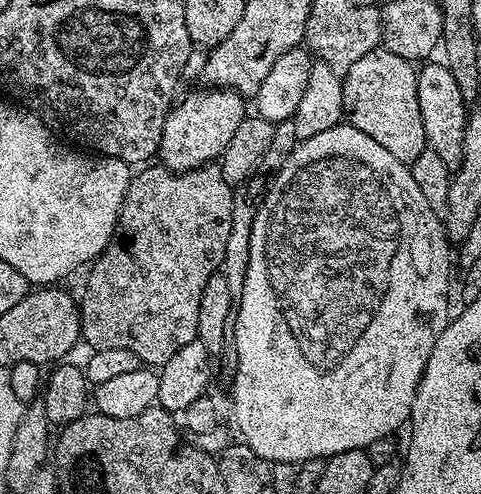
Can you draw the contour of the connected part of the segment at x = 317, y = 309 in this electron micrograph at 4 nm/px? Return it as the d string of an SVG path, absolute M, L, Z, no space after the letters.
M339 124L339 125L336 125L336 126L333 126L333 127L332 127L332 128L328 128L328 132L320 132L320 133L319 133L319 134L317 134L317 135L316 135L316 136L312 136L312 137L311 137L311 138L304 138L304 139L301 139L301 141L299 141L299 143L298 143L298 147L296 147L296 149L295 149L295 150L293 150L293 152L291 152L291 154L290 154L290 155L289 155L289 156L288 156L288 160L287 160L287 161L286 161L286 163L285 163L285 164L283 164L283 165L282 165L282 169L281 169L281 170L279 170L279 171L278 171L278 173L277 173L277 174L275 174L275 175L274 175L274 177L273 177L273 179L272 179L272 181L271 181L271 182L270 182L270 183L269 183L269 186L268 186L268 189L267 189L267 192L266 192L266 196L265 196L265 198L263 198L263 199L262 199L262 203L261 203L261 204L260 204L260 208L259 208L259 209L258 209L258 211L257 211L257 212L256 212L256 220L252 220L252 240L251 240L251 241L250 241L250 247L249 247L249 248L248 248L248 270L247 270L247 272L246 272L246 275L245 275L245 276L244 276L244 288L243 288L243 289L242 289L242 296L241 296L241 298L239 298L239 299L237 299L237 302L236 302L236 313L235 313L235 314L234 314L234 315L233 315L233 318L232 318L232 321L233 321L233 324L234 324L234 337L233 337L233 340L234 340L234 347L235 347L235 348L236 348L236 352L237 352L237 353L238 353L238 368L237 368L237 370L235 370L235 371L234 371L234 373L233 373L233 375L232 375L232 381L234 381L234 418L235 418L235 420L236 420L236 421L238 421L238 430L239 430L239 432L240 432L240 433L242 433L242 438L241 438L241 441L242 441L242 442L243 442L243 443L245 443L245 445L247 445L247 446L250 446L250 447L251 447L251 448L252 448L252 452L256 452L256 456L260 456L260 457L261 457L261 458L262 458L262 459L263 459L263 460L265 460L265 461L266 461L266 462L269 462L269 463L271 463L271 464L273 464L273 463L276 463L276 462L295 462L295 461L296 461L296 460L312 460L312 459L313 459L313 458L320 458L320 459L323 459L323 460L325 460L325 459L327 459L327 458L331 458L331 457L332 457L332 456L336 456L336 455L337 455L337 454L339 454L339 453L340 453L340 452L348 452L348 451L349 451L349 450L366 450L366 449L367 449L367 446L369 446L369 445L370 445L370 444L372 444L372 442L373 442L373 441L374 441L374 440L380 440L380 439L381 439L381 438L388 438L388 437L391 437L391 436L394 436L394 435L397 435L397 434L398 434L398 432L397 432L397 430L398 430L398 429L400 429L400 428L401 428L401 426L403 426L403 427L405 427L405 426L406 426L406 425L407 425L407 423L409 423L409 420L410 420L410 413L411 413L411 412L412 412L412 400L413 400L413 399L414 399L414 389L416 389L416 388L417 388L417 387L418 387L418 382L419 382L419 380L421 380L421 378L422 378L422 373L423 373L423 372L424 372L424 368L425 368L425 367L426 367L426 365L427 365L427 364L428 364L428 356L432 356L432 348L436 348L436 340L440 340L440 332L444 332L444 328L445 328L445 327L446 327L446 326L447 326L447 324L449 324L449 322L450 322L450 321L452 321L452 313L451 313L451 314L450 314L450 262L451 262L451 266L452 266L452 250L451 250L451 254L450 254L450 249L452 249L452 246L451 246L451 243L450 243L450 242L449 242L449 241L448 241L448 239L447 239L447 237L446 237L446 228L445 228L445 225L444 225L444 222L443 222L443 219L442 219L442 218L441 218L441 217L440 217L440 216L439 216L439 215L438 215L438 214L437 214L437 213L436 213L436 212L432 212L432 208L428 208L428 200L424 200L424 192L420 192L420 188L416 188L416 180L412 180L412 172L411 172L411 171L410 171L410 167L409 167L409 165L407 165L407 163L405 163L405 162L401 162L401 161L400 161L400 160L396 160L396 156L392 156L392 152L388 152L388 151L387 151L387 150L385 150L385 148L383 148L383 147L382 147L382 145L381 145L381 144L376 144L376 140L372 140L372 136L364 136L364 132L360 132L360 128L356 128L356 127L355 127L355 126L352 126L352 125L349 125L349 124Z

